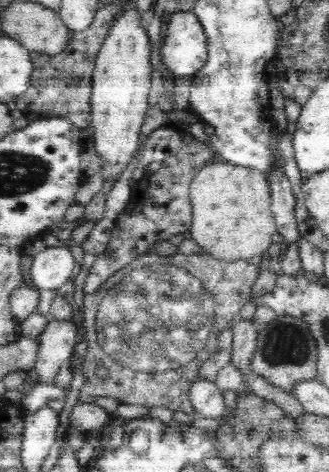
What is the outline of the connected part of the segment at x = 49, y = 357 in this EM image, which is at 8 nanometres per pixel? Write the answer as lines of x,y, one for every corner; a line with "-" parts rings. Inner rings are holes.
50,318
47,329
39,337
36,361
30,370
42,385
52,385
58,371
69,361
76,343
76,321
56,321

